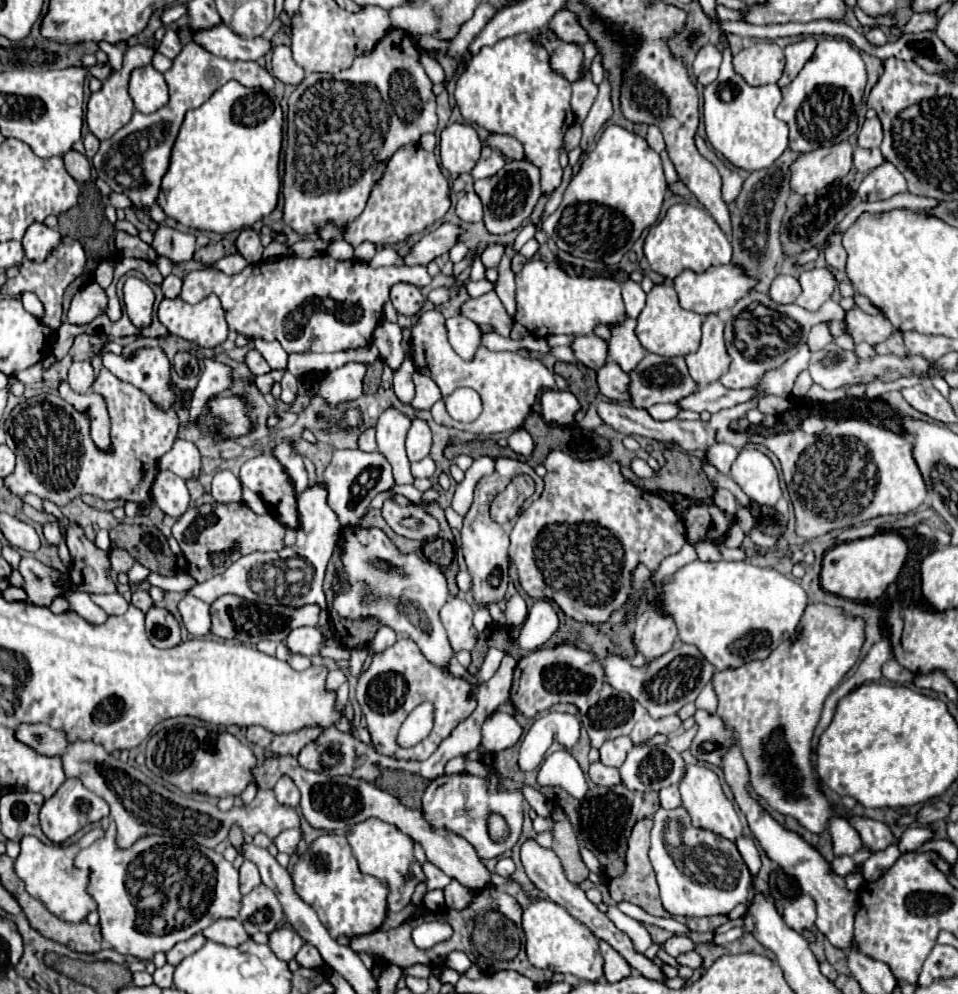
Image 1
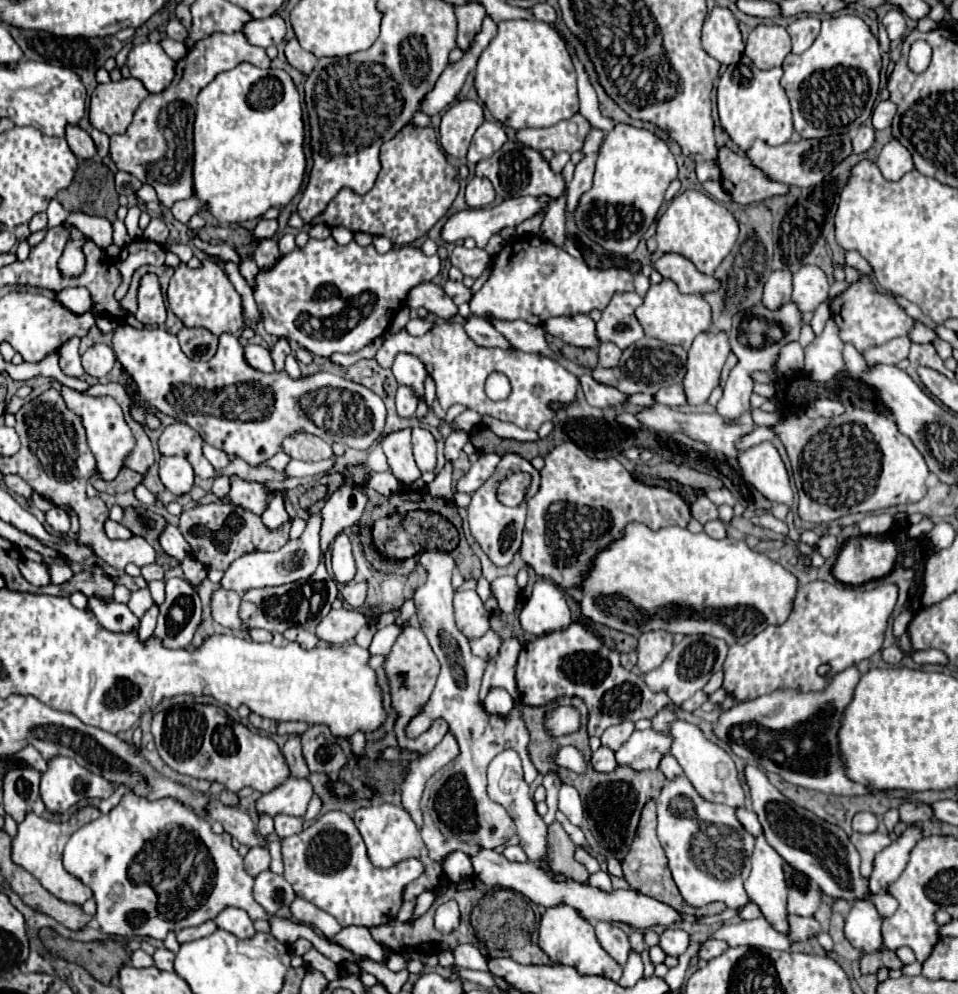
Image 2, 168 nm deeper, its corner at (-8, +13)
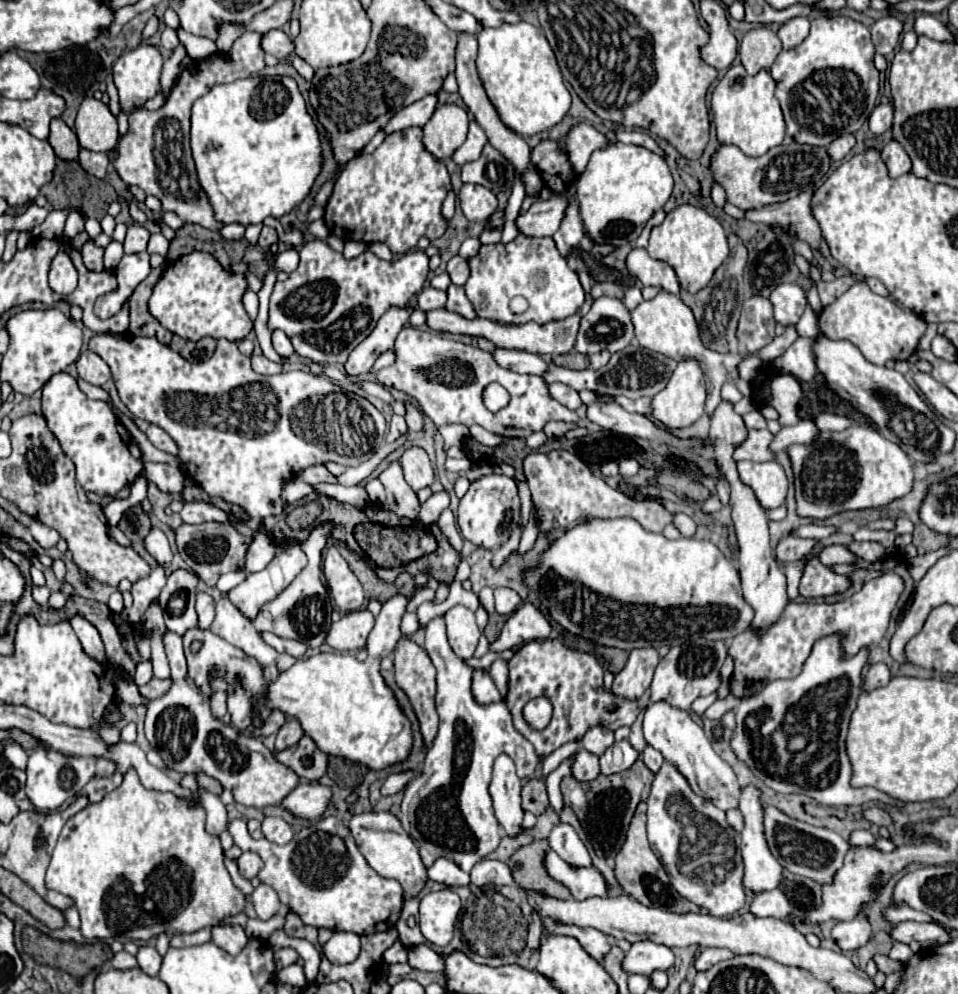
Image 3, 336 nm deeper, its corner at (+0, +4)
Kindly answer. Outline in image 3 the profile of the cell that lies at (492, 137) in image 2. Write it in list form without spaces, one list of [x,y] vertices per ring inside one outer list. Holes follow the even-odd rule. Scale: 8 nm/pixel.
[[[472,120],[472,122],[470,122],[470,130],[468,130],[468,138],[466,138],[466,142],[452,154],[452,160],[454,160],[458,166],[462,166],[462,164],[466,164],[466,162],[470,162],[470,160],[478,160],[478,156],[480,156],[480,152],[482,152],[482,148],[484,148],[486,142],[488,142],[488,140],[486,140],[484,130],[478,126],[476,120]]]

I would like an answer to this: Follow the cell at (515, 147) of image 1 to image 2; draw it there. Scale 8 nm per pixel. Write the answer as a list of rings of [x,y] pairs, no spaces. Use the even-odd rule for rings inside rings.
[[[576,113],[574,117],[552,125],[552,127],[544,127],[544,129],[520,129],[516,131],[516,137],[520,143],[536,149],[536,151],[544,151],[544,149],[552,149],[554,153],[560,151],[580,151],[586,131],[590,131],[590,123],[586,117],[582,117],[580,113]]]

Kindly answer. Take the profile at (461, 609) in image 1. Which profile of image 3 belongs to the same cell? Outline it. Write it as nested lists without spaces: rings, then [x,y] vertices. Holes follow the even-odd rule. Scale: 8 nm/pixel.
[[[454,606],[444,614],[444,620],[446,620],[446,628],[448,628],[448,642],[450,642],[450,648],[454,650],[454,654],[462,660],[472,658],[478,638],[480,638],[480,630],[476,626],[474,612],[464,606]]]

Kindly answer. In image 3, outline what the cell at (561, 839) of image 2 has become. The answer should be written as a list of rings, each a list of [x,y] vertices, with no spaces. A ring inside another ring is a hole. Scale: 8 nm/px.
[[[534,840],[532,844],[518,848],[508,858],[512,878],[524,890],[542,892],[558,900],[570,900],[572,898],[570,892],[560,884],[554,884],[554,880],[546,876],[546,868],[542,868],[542,856],[546,848],[548,848],[548,840]]]

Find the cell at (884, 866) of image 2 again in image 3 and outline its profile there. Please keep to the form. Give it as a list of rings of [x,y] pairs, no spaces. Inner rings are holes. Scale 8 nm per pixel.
[[[866,910],[850,922],[836,922],[832,928],[832,938],[840,950],[858,950],[870,940],[870,924],[866,920]]]

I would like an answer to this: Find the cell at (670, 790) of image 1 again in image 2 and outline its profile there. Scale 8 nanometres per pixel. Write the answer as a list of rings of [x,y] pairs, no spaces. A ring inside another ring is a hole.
[[[666,755],[666,759],[662,759],[662,767],[660,767],[660,771],[666,775],[668,781],[672,781],[672,779],[684,775],[682,767],[678,765],[678,761],[676,761],[672,755]]]

